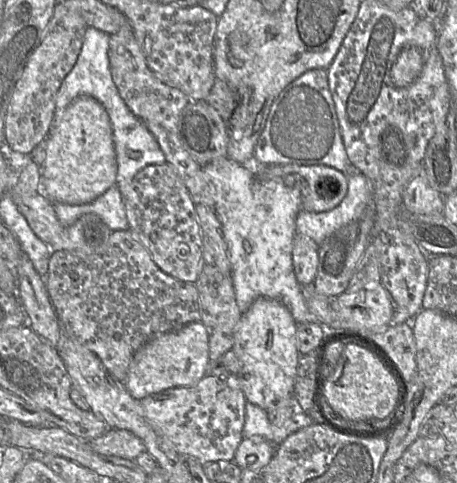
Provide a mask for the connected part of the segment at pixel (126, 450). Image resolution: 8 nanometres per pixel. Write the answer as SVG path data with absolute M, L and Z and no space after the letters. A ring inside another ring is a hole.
M110 428L103 435L88 441L98 454L135 460L146 451L143 441L128 430Z

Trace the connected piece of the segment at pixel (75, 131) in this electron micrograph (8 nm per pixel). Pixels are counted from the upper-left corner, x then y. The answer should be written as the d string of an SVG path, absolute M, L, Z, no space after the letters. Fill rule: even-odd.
M80 97L59 112L45 143L41 191L53 203L86 204L115 186L117 162L112 127L106 111L91 97Z

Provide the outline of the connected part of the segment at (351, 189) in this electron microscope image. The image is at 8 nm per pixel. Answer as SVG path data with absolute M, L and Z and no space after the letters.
M361 172L347 174L348 188L342 201L325 212L301 210L296 217L296 234L305 235L318 245L344 225L358 220L371 200L371 184Z

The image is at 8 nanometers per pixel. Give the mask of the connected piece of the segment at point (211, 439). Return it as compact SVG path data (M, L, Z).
M209 374L194 386L166 389L140 400L146 419L156 431L166 437L184 457L194 457L202 464L228 463L234 460L235 452L243 439L246 402L237 375L217 377Z

